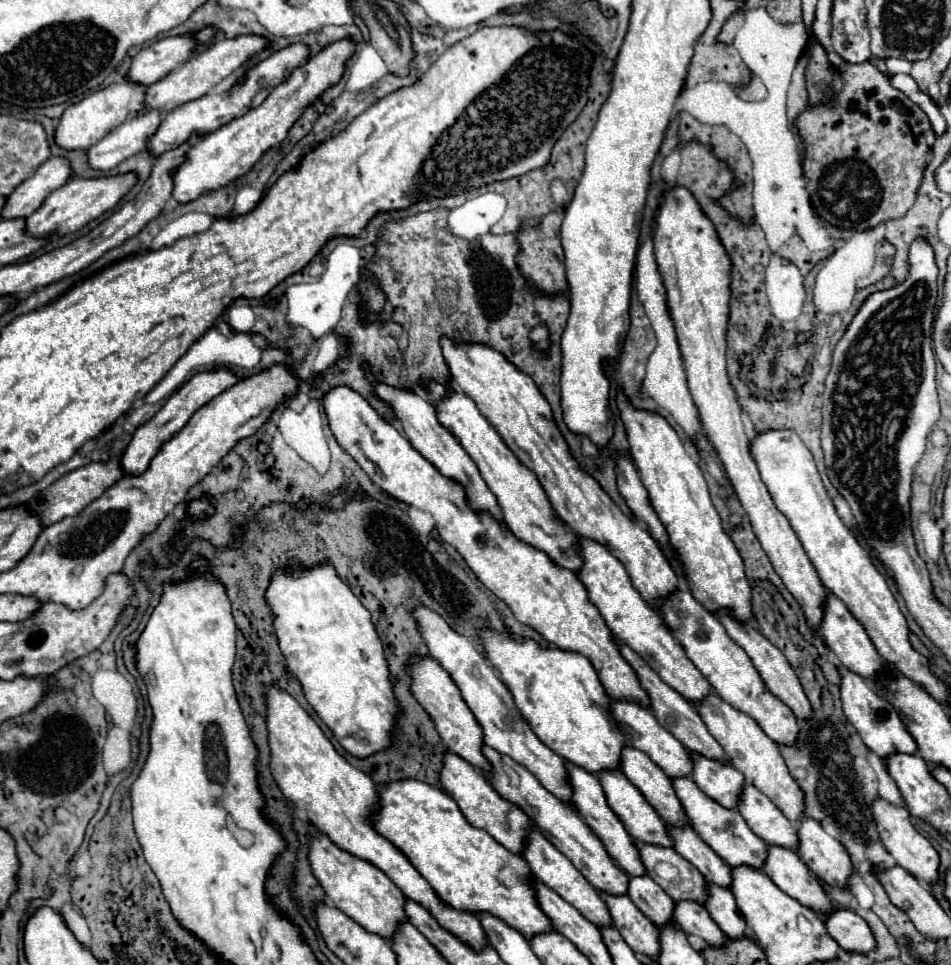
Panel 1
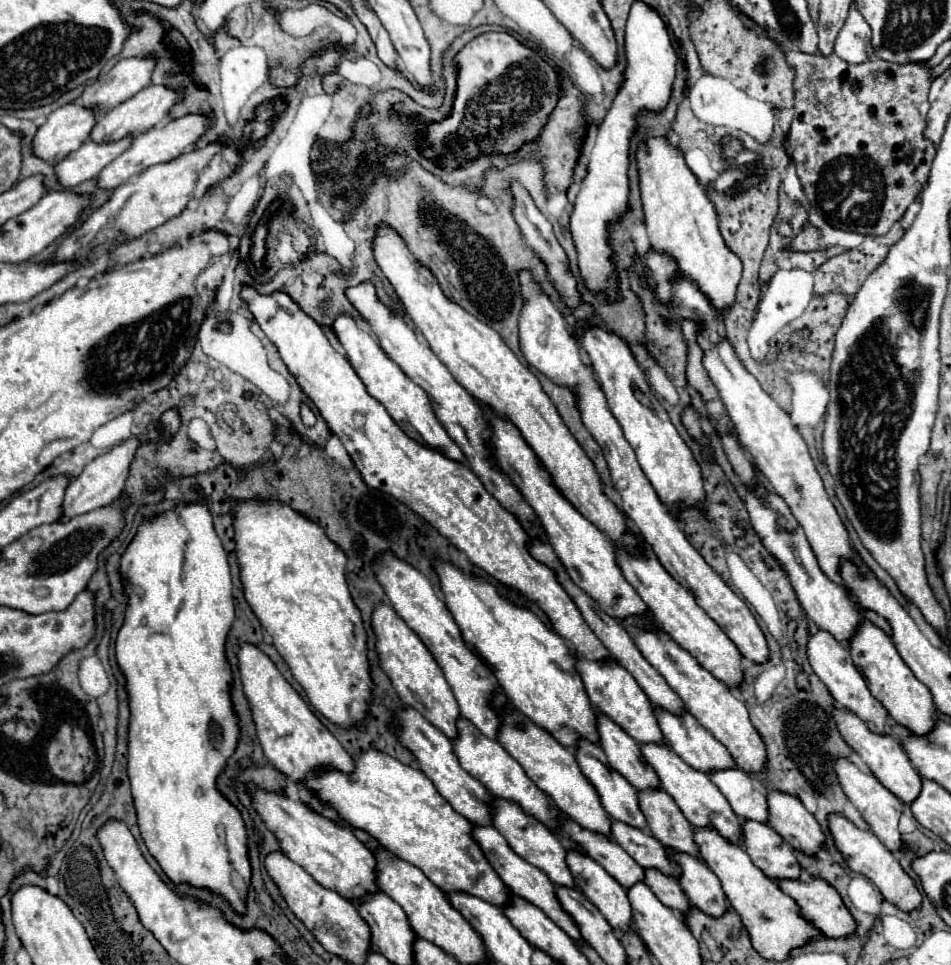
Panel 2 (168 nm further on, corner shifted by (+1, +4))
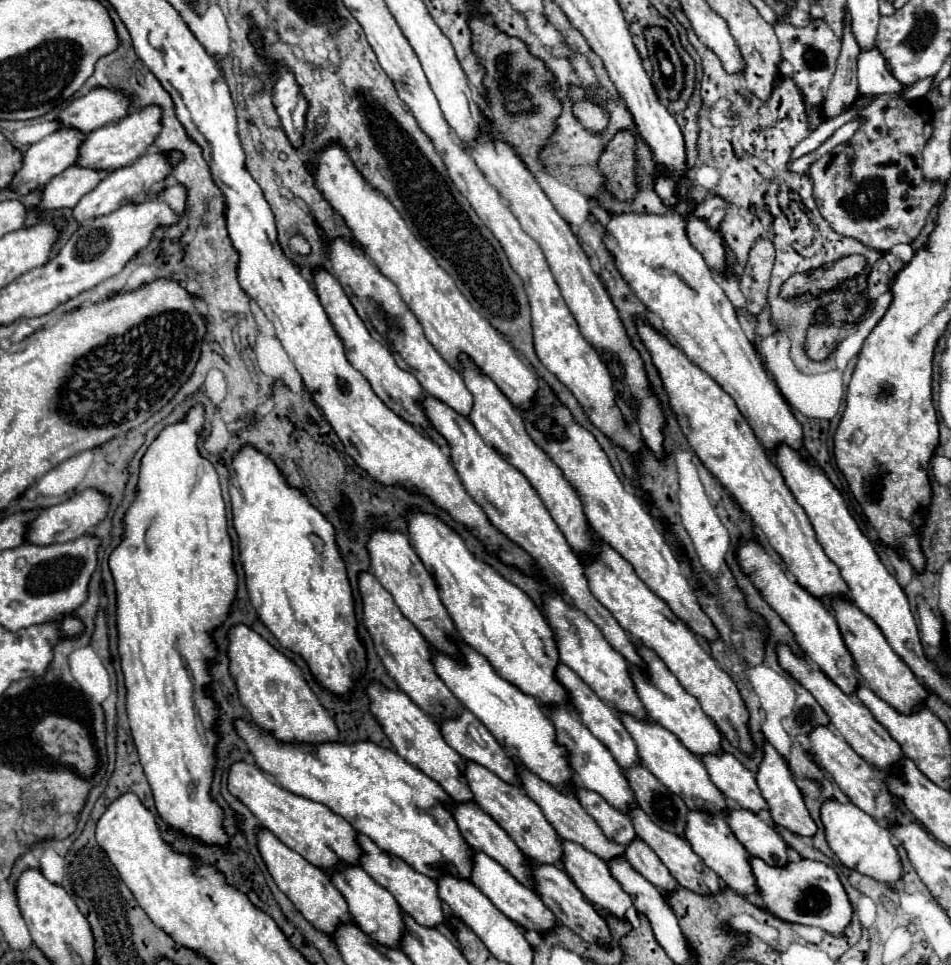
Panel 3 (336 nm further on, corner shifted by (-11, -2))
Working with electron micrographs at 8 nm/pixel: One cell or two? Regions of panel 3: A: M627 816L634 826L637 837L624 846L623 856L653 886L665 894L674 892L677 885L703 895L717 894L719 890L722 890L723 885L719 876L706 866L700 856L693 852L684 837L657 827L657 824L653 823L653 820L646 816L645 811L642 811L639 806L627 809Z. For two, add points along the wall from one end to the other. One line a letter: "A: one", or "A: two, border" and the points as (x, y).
A: two, border (637, 837), (640, 837), (652, 849), (678, 884)

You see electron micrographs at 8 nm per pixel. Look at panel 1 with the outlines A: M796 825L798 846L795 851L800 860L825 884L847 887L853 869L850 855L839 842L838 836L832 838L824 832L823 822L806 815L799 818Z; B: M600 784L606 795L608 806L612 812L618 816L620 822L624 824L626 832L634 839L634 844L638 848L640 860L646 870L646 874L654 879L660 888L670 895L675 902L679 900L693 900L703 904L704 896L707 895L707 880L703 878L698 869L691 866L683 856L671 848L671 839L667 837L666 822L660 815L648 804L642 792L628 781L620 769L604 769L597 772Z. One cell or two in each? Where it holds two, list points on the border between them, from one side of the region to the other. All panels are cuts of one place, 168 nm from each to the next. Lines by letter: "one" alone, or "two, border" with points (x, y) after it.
A: one
B: two, border (635, 841), (645, 841), (670, 847)

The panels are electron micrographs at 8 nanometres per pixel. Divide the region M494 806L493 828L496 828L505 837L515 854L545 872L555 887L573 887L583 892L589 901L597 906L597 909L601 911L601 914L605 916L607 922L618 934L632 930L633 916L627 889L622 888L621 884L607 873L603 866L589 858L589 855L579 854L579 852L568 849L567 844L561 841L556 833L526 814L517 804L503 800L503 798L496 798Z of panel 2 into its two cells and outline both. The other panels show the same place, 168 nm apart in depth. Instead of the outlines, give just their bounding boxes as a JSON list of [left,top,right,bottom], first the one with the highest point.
[[493,798,577,889],[567,849,633,934]]

